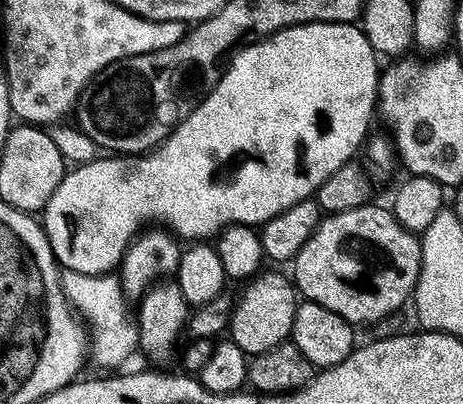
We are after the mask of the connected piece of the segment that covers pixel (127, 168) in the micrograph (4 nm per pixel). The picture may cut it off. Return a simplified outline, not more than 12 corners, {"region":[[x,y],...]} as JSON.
{"region":[[355,24],[232,55],[158,148],[66,173],[56,261],[262,226],[368,139]]}

